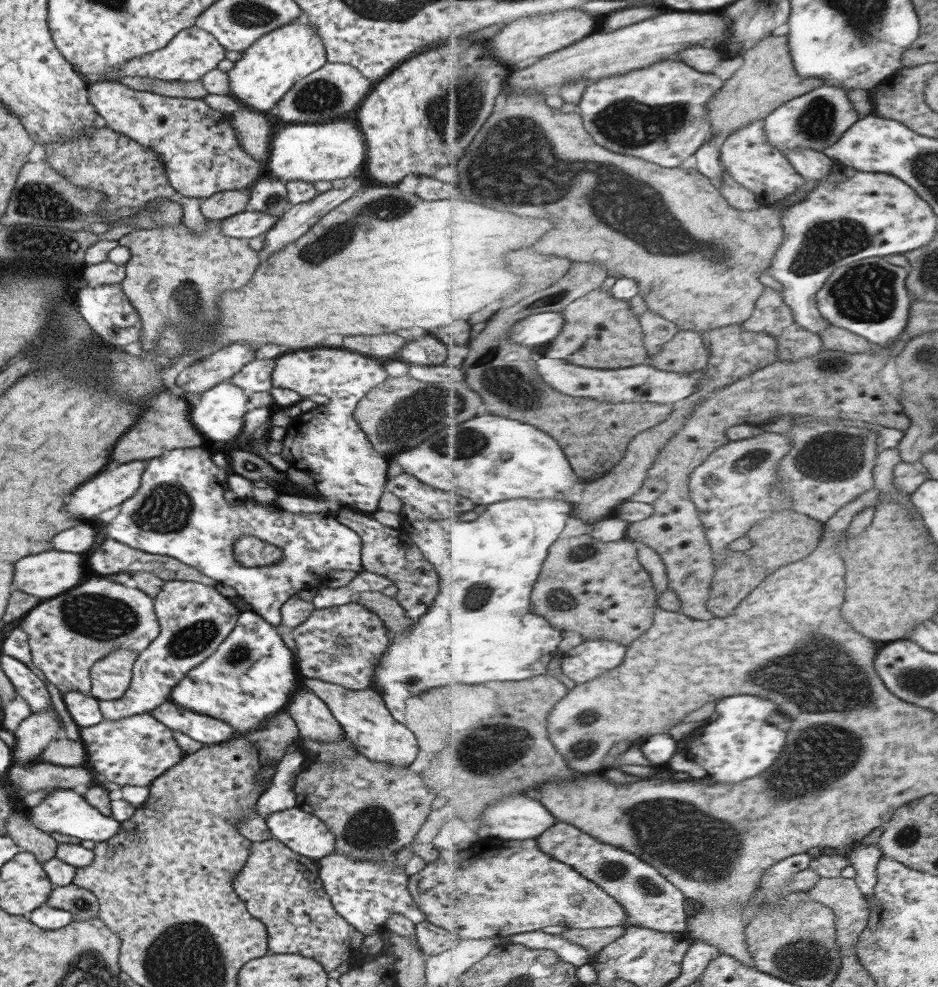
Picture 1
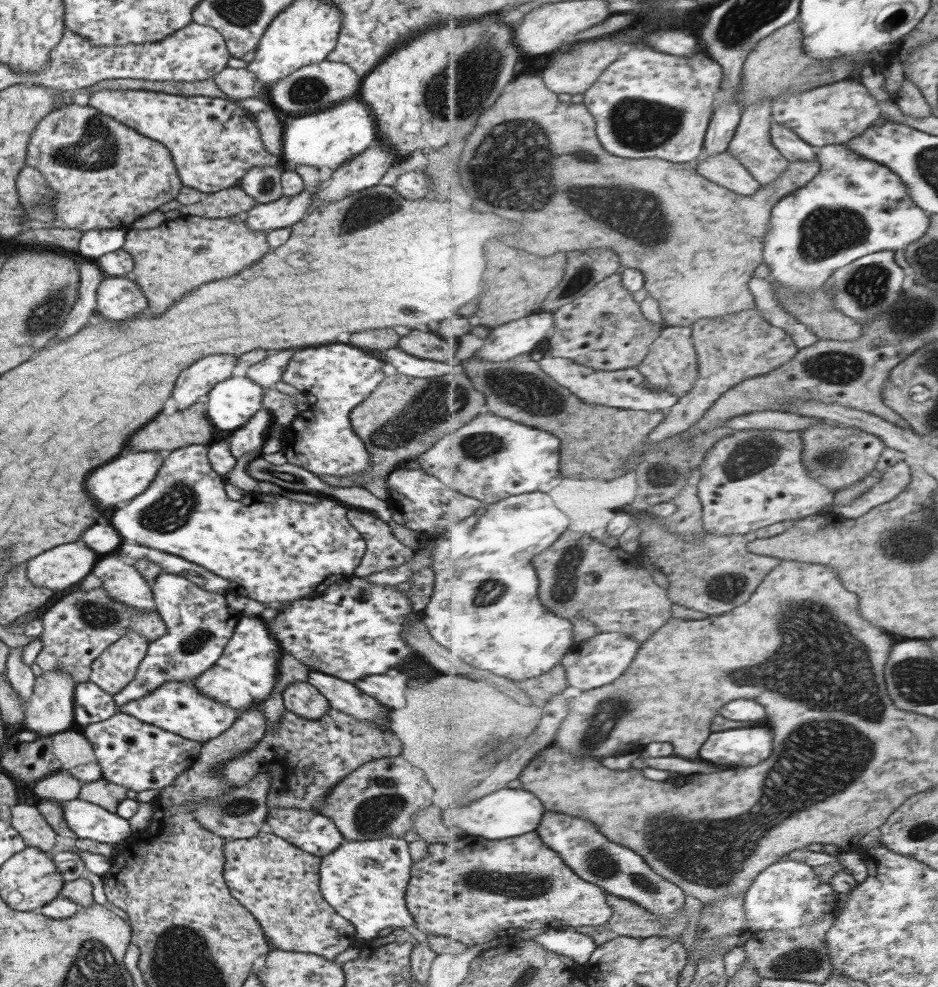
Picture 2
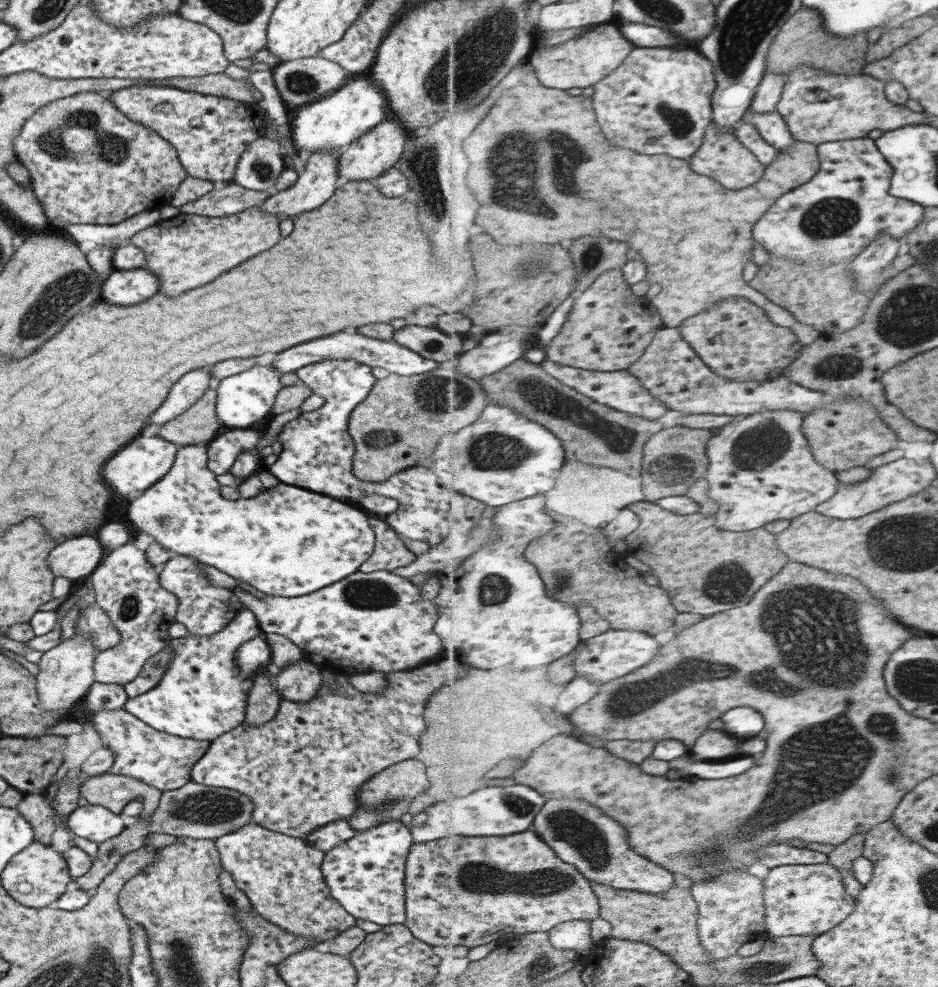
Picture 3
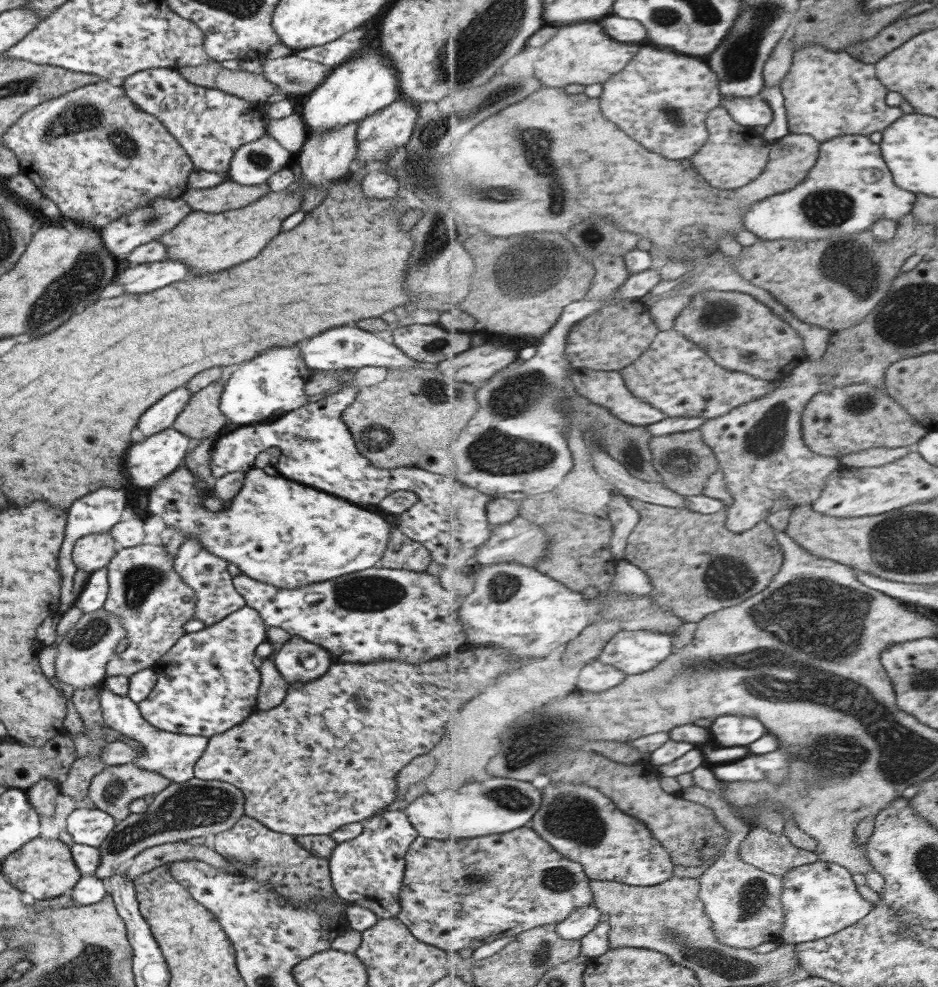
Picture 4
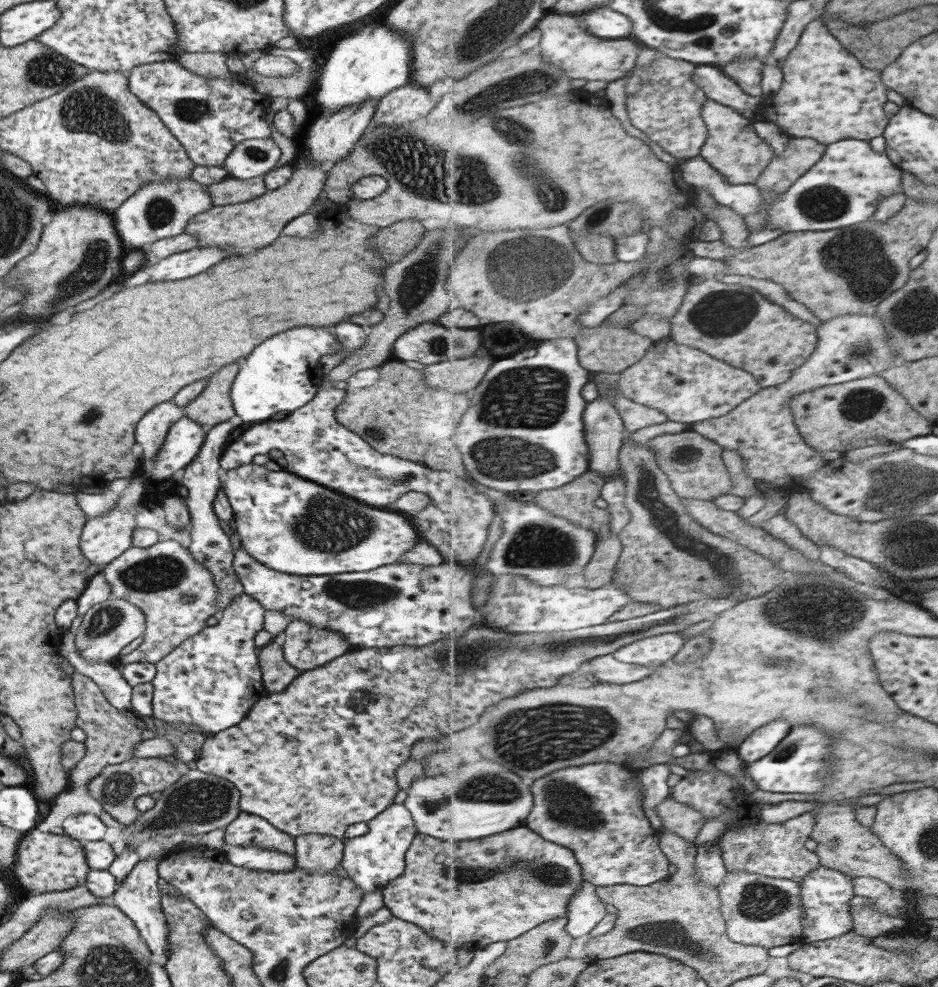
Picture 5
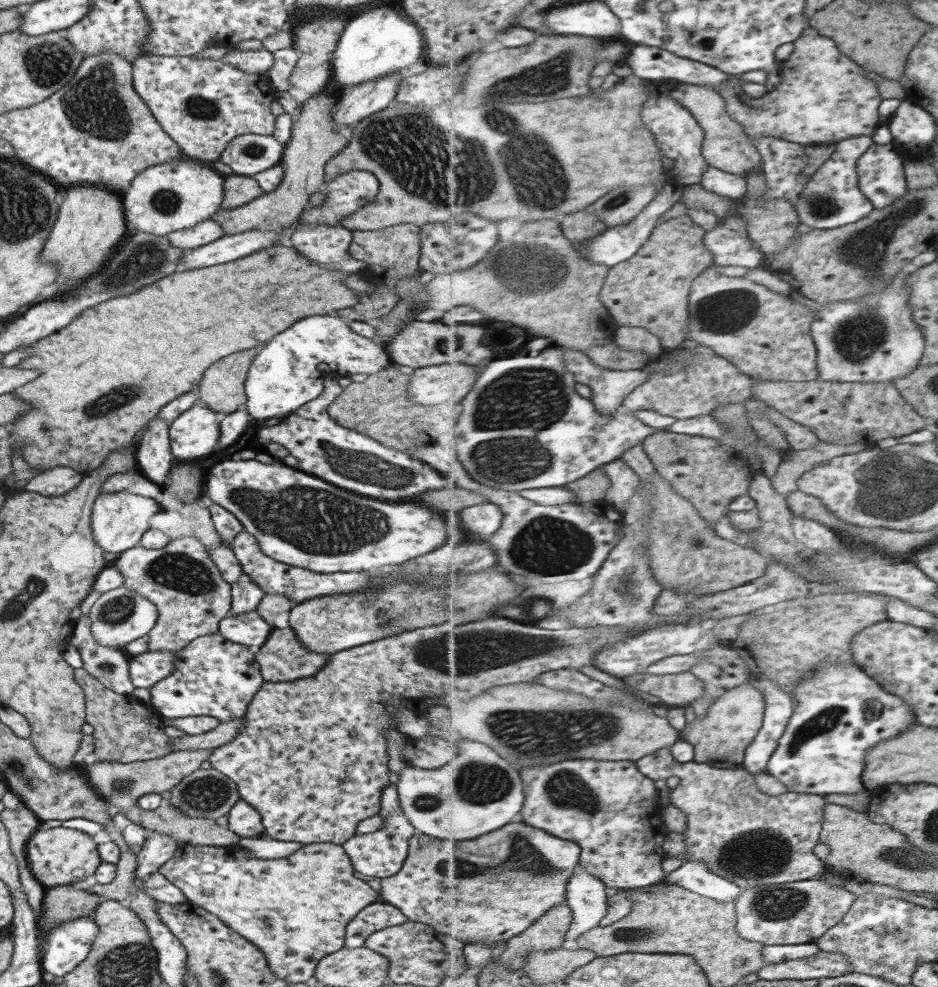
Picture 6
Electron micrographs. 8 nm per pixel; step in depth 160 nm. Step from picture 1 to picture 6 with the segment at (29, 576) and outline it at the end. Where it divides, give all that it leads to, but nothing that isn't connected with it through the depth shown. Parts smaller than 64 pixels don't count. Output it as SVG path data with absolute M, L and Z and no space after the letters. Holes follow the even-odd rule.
M125 489L119 492L99 493L90 516L90 527L94 541L100 546L101 552L113 553L118 556L125 550L134 548L141 535L148 529L150 516L158 509L158 502L152 498L131 494Z

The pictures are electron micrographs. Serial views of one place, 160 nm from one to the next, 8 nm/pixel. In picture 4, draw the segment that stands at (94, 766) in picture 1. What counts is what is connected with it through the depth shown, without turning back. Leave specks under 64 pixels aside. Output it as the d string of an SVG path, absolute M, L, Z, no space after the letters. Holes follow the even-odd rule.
M98 687L99 708L102 719L108 728L112 728L122 734L139 742L143 746L141 753L135 752L135 759L131 764L135 768L155 772L169 780L171 784L183 784L193 778L193 767L200 758L208 741L204 736L193 736L186 734L175 734L166 730L159 730L151 726L139 712L136 702L133 702L127 695L118 695L109 689Z

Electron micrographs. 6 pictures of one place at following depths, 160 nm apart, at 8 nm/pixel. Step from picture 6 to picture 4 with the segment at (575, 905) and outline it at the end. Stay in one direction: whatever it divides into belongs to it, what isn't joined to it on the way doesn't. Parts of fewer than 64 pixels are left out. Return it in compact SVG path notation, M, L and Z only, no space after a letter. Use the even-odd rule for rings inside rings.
M595 904L578 908L558 925L558 933L564 939L580 941L601 922L601 913Z

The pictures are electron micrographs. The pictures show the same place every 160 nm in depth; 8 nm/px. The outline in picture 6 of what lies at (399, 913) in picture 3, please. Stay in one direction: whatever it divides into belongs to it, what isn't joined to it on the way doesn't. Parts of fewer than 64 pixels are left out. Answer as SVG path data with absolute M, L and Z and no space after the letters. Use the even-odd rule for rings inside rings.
M387 784L380 795L381 811L378 813L381 818L381 828L375 833L358 834L342 842L341 848L349 857L351 867L355 872L363 876L374 876L377 879L393 876L402 867L406 857L408 838L414 834L415 830L409 825L409 822L401 809L396 795L396 787L393 784Z

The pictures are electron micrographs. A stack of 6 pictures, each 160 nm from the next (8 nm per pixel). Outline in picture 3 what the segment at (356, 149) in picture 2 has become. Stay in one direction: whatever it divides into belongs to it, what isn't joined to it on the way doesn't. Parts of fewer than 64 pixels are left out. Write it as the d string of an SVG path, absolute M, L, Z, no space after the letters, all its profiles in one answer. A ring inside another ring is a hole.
M351 74L338 89L299 108L295 119L290 122L292 144L295 151L302 155L325 149L339 152L346 144L375 126L375 123L381 122L385 116L386 96L379 86L365 74Z

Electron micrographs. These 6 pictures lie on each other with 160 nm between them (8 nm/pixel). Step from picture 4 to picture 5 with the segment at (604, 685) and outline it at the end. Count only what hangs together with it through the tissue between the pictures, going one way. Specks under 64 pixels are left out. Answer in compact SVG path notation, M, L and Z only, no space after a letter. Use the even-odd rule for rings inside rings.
M609 654L594 658L589 662L593 668L593 676L603 683L630 683L637 682L651 676L659 666L643 666L631 663L624 663Z

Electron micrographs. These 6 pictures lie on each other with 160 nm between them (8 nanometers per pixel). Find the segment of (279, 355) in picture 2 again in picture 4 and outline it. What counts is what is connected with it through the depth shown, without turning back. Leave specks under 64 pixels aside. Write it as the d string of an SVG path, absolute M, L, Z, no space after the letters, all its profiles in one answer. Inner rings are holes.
M339 326L325 330L309 338L307 342L301 342L298 347L304 363L313 373L343 369L354 371L364 366L381 367L387 371L419 366L417 361L411 360L399 351L386 336L379 338L378 334L365 332L356 326Z

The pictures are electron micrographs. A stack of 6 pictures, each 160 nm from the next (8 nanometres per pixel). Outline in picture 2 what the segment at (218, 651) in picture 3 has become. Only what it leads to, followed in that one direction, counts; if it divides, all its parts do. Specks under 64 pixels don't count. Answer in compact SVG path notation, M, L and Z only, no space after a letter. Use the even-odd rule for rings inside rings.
M194 679L164 682L149 694L126 702L118 711L180 737L200 743L207 742L225 732L233 724L238 712L226 704L206 697L203 693L198 693Z

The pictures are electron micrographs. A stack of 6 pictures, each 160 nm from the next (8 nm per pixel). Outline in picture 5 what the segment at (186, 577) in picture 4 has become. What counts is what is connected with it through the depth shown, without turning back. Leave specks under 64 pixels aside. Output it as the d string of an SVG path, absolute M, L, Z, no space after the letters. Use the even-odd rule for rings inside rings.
M233 416L227 421L218 422L212 427L206 429L202 445L199 452L190 464L184 466L182 483L187 489L187 497L183 498L190 516L191 544L187 546L189 554L193 556L203 568L206 568L211 574L213 582L217 587L218 594L216 598L216 607L222 611L235 598L237 594L243 593L243 587L235 574L232 565L231 542L227 534L219 527L218 518L214 515L212 502L217 494L219 487L219 464L220 456L227 443L232 439L231 430L241 426L241 420Z

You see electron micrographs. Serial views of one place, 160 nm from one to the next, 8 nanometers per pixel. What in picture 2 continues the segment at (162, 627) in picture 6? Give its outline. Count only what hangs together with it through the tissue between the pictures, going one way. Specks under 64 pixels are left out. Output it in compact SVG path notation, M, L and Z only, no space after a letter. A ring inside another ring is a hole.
M104 554L91 569L97 576L106 595L125 606L136 608L138 612L155 611L150 583L123 554ZM135 631L122 634L90 664L89 681L104 693L117 694L134 677L148 643Z

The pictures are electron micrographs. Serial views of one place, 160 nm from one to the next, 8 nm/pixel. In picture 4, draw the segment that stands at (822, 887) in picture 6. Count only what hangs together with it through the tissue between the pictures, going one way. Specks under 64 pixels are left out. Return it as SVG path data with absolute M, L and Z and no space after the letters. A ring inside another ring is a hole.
M729 843L724 853L699 876L702 882L699 898L704 900L706 913L714 922L716 935L722 943L738 949L757 948L765 942L776 941L780 943L784 924L786 924L786 908L781 899L784 878L761 870L755 865L747 864L740 857L739 851L739 843Z

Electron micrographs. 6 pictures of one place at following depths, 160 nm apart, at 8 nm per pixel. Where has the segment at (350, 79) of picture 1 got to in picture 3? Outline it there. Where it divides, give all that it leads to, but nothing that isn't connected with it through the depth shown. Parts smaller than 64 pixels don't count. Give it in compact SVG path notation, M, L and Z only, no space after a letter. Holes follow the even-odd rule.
M319 56L298 58L276 64L271 70L274 87L279 98L288 107L299 107L328 95L338 89L351 74L343 71L339 64Z

